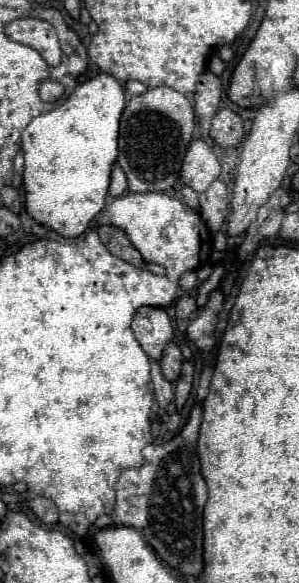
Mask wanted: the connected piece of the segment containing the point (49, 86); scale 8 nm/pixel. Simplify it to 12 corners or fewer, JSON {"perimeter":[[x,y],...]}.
{"perimeter":[[56,81],[40,83],[40,99],[58,101],[64,87]]}

